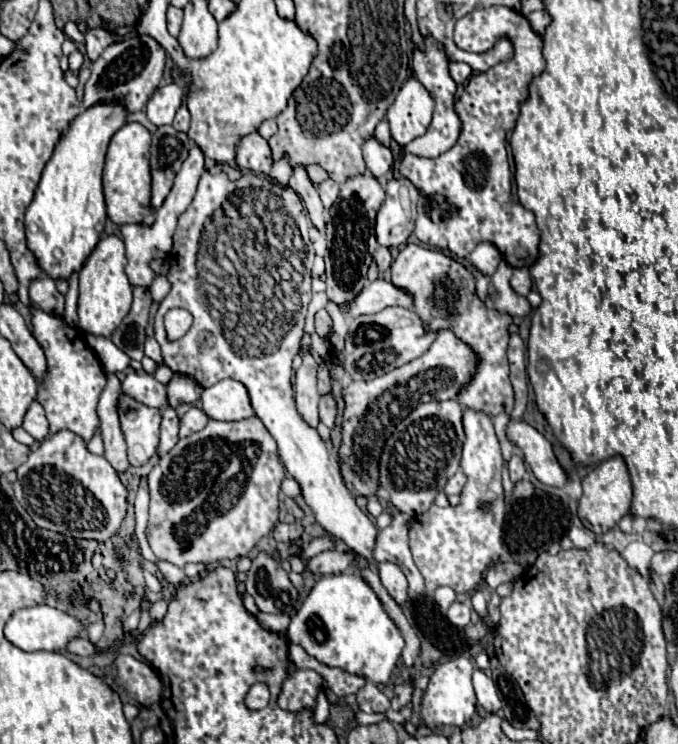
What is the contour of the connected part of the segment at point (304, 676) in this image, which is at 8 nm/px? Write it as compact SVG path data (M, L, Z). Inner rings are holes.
M294 670L288 674L282 694L278 696L278 706L284 710L302 710L316 706L316 692L322 678L316 670Z

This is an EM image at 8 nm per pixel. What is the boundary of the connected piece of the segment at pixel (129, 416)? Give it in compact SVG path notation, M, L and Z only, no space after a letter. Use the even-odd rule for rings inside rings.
M120 396L120 424L128 444L128 462L132 466L144 466L158 448L160 438L160 410L140 406L128 396Z

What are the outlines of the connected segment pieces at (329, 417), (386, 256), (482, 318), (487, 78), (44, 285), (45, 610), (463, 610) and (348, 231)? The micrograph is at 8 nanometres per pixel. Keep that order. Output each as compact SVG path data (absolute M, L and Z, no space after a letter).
M332 392L320 396L320 418L322 418L322 422L324 422L328 428L334 428L336 414L338 414L338 406L336 406L336 400L334 400Z
M380 246L380 248L376 250L376 254L374 254L374 260L376 260L376 264L378 264L378 268L380 268L382 272L384 272L384 270L388 270L388 268L390 268L390 262L392 262L390 248Z
M406 244L396 260L392 262L392 282L414 298L412 310L424 318L424 324L430 330L454 330L458 338L468 342L480 362L476 374L468 388L458 396L458 402L472 410L488 410L488 414L496 416L502 412L512 412L514 408L514 392L508 378L508 326L512 318L498 310L488 310L476 298L476 280L474 276L456 260L446 256L440 250L424 248L418 244Z
M508 6L474 10L460 18L454 29L456 45L474 53L487 52L503 36L513 43L514 58L496 64L486 72L474 74L468 80L464 92L454 102L454 112L462 120L456 144L438 158L404 154L400 160L400 174L420 192L414 230L420 242L440 250L450 250L460 258L468 258L480 242L490 242L500 250L506 264L522 268L532 266L538 260L540 230L534 214L512 202L506 132L514 130L528 82L544 70L542 36L532 30L530 22L520 12Z
M50 276L40 278L30 284L30 300L32 300L32 304L40 306L42 310L48 310L50 314L64 312L64 296L56 290L56 284Z
M32 606L32 608L24 608L24 610L18 610L6 624L4 628L4 634L6 638L20 646L22 650L28 650L28 652L34 652L34 650L62 650L68 646L70 640L74 640L76 636L80 636L82 632L82 622L68 614L68 612L62 612L58 608L52 608L52 606Z
M454 602L448 610L448 620L458 628L464 628L466 624L470 624L470 616L472 616L472 608L466 602Z
M362 174L360 178L350 178L342 188L340 196L330 208L330 224L328 224L328 256L326 260L326 294L332 304L338 308L346 308L368 282L368 268L374 262L372 254L378 246L376 242L376 214L384 204L384 190L372 174Z

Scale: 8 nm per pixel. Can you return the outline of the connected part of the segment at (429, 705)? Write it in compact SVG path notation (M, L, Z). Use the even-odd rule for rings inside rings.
M454 658L440 666L436 666L434 674L430 676L428 688L422 696L422 710L420 718L428 728L440 726L464 726L476 716L476 696L472 688L472 672L474 664L468 658Z

